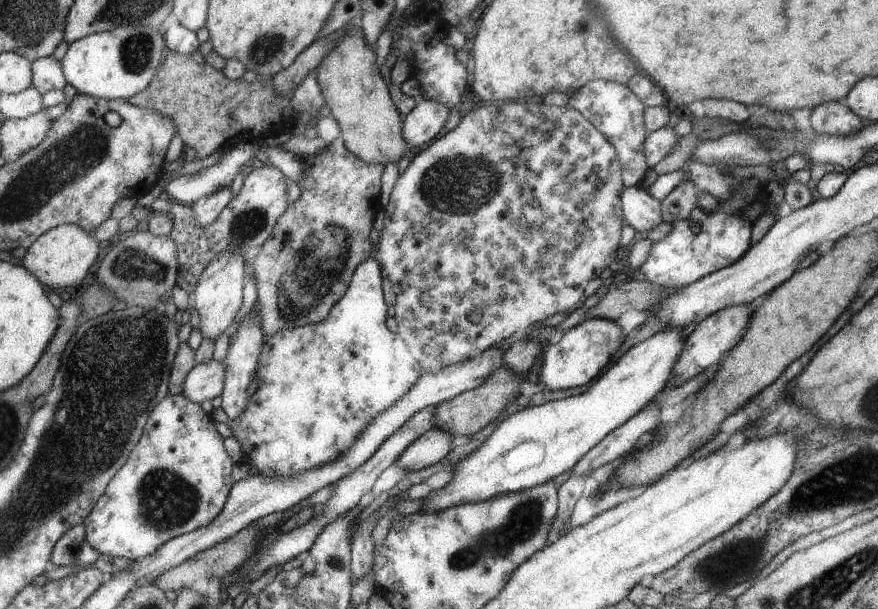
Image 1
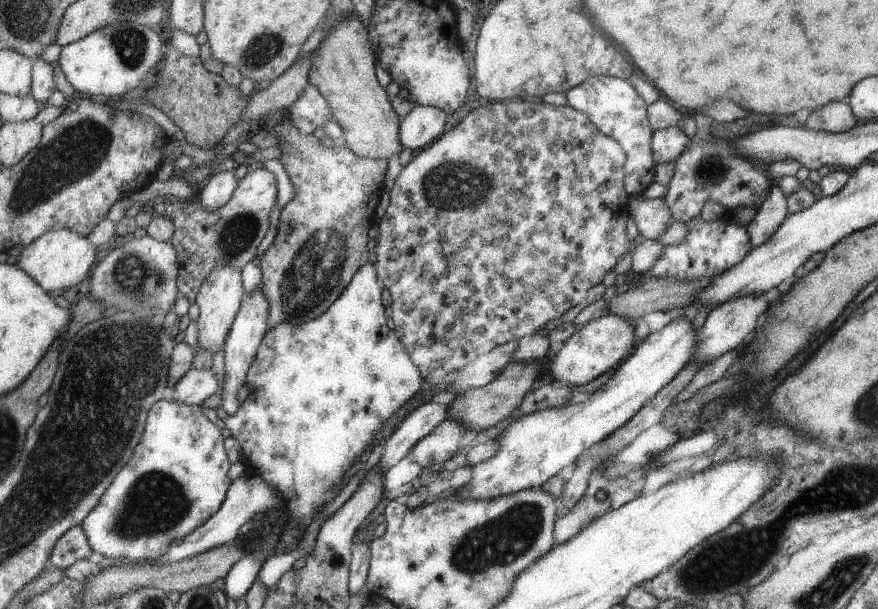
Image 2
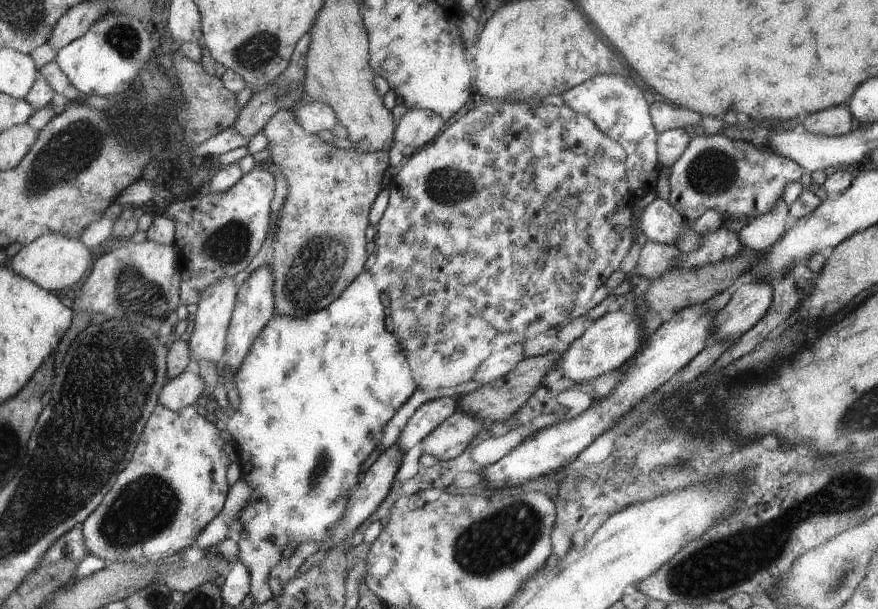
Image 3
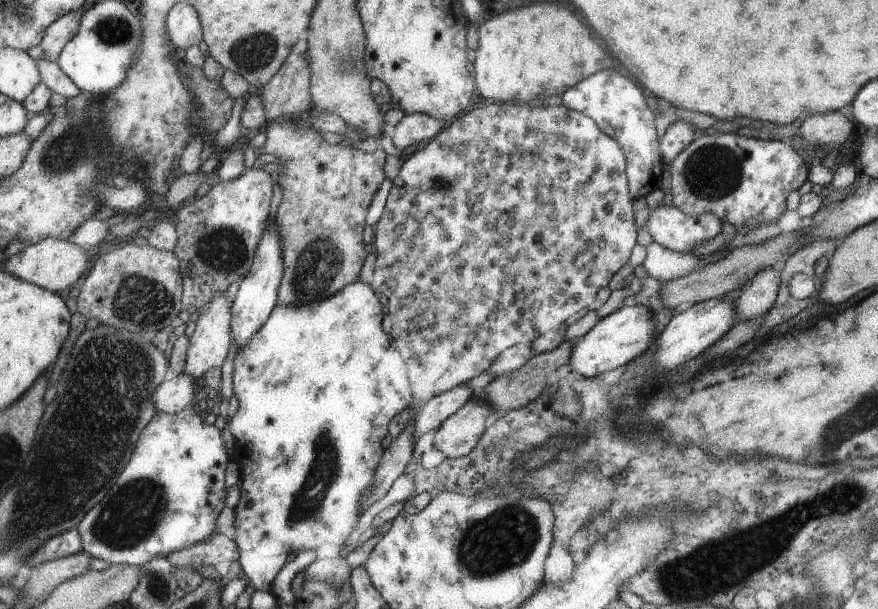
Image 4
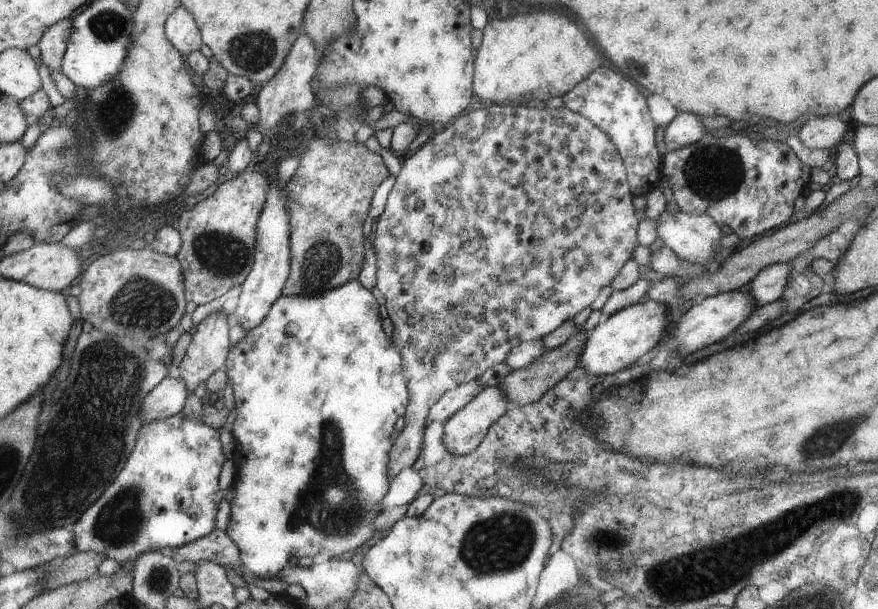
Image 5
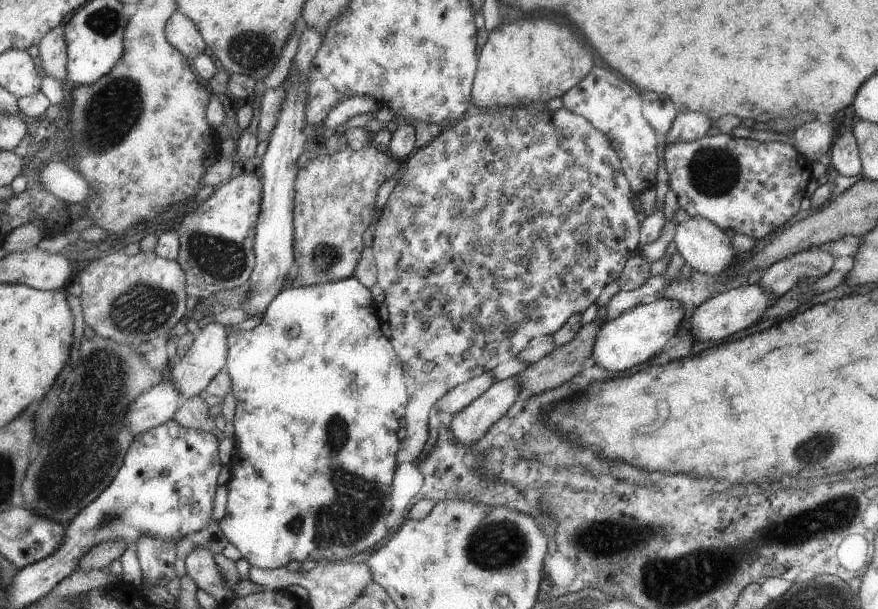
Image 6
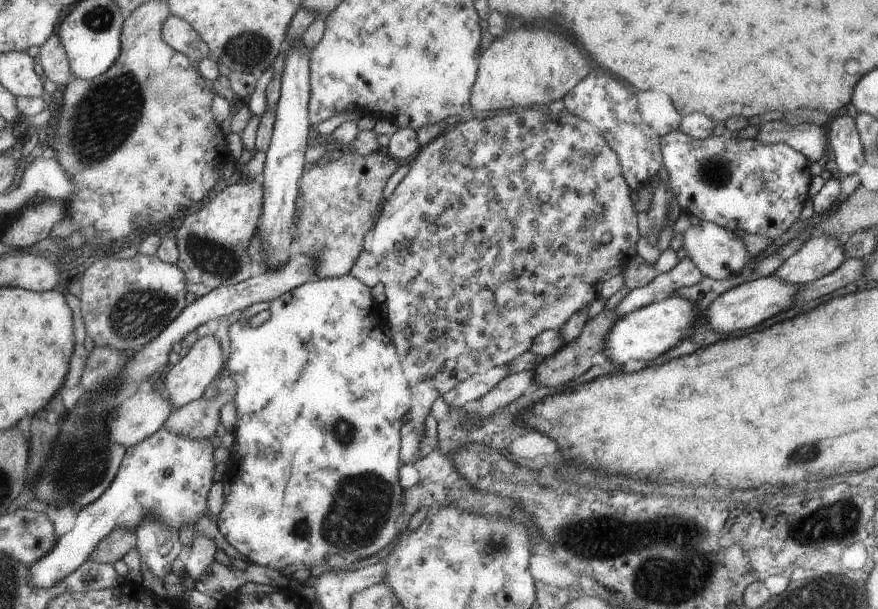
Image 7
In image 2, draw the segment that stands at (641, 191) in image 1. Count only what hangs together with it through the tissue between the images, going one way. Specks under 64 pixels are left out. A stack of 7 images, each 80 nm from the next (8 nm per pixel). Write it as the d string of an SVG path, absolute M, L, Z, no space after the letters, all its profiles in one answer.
M631 195L630 208L638 234L644 239L655 241L667 226L673 222L669 209L662 198L644 199L641 195Z

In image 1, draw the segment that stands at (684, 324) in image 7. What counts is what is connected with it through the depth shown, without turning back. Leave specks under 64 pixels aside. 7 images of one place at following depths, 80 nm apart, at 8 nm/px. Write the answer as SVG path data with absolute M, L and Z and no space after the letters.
M592 318L581 321L577 326L567 329L556 344L551 344L542 350L543 361L534 375L534 380L551 390L578 387L583 389L589 380L593 380L601 368L607 366L609 358L617 352L619 330L612 320Z

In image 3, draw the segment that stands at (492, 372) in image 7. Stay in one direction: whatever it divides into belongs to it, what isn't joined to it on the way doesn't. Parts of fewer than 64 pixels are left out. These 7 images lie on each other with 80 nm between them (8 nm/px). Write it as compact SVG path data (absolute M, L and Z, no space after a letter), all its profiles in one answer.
M453 395L452 397L439 397L421 404L407 420L404 428L398 434L395 444L405 453L458 410L456 400L457 396Z

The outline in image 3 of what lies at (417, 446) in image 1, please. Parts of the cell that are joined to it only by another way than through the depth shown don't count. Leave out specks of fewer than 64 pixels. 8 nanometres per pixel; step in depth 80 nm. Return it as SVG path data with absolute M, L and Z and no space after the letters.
M455 411L451 416L448 416L439 426L436 426L426 437L423 438L423 454L431 454L439 461L455 458L460 455L465 449L468 449L474 440L473 436L477 436L484 424L478 418L465 411Z

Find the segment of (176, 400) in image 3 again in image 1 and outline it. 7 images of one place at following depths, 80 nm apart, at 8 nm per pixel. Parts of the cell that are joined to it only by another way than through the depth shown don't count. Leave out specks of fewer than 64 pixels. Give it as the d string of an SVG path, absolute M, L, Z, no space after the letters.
M211 359L191 370L185 379L182 394L194 403L203 404L205 400L221 396L225 385L225 361L218 362Z

